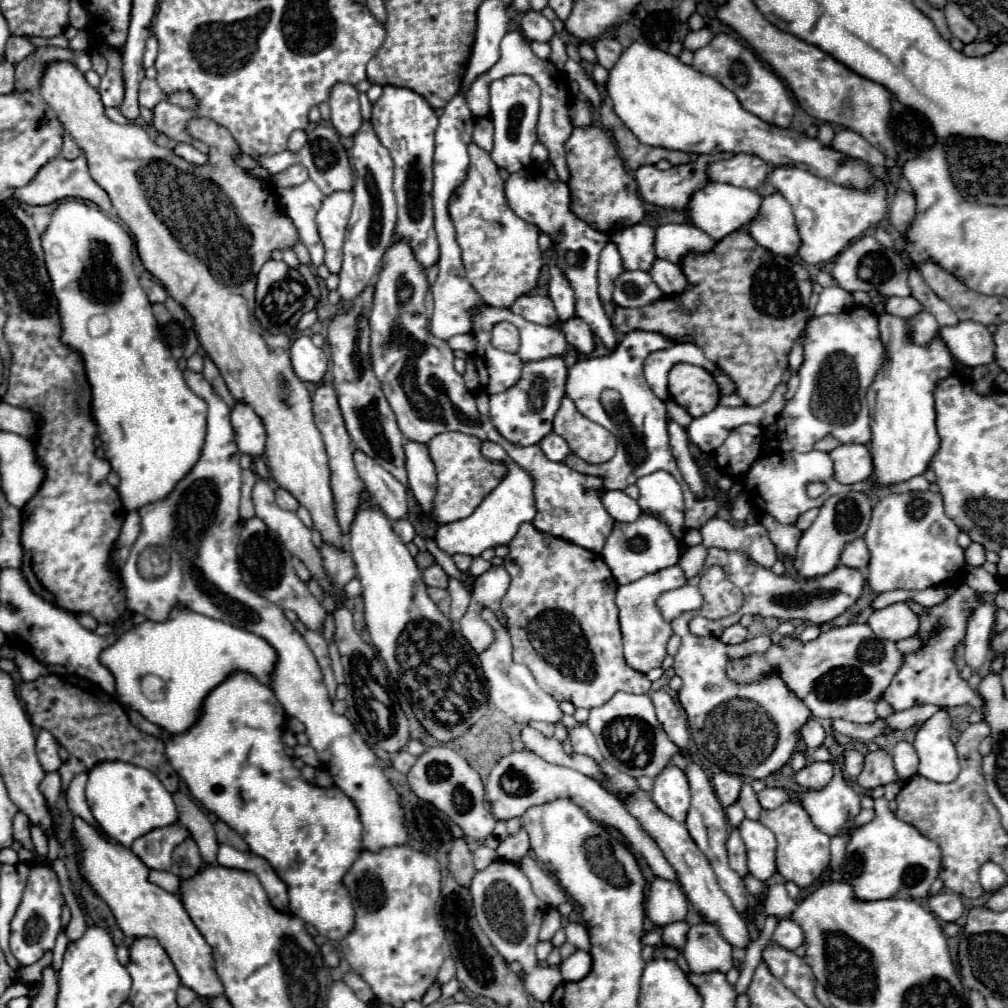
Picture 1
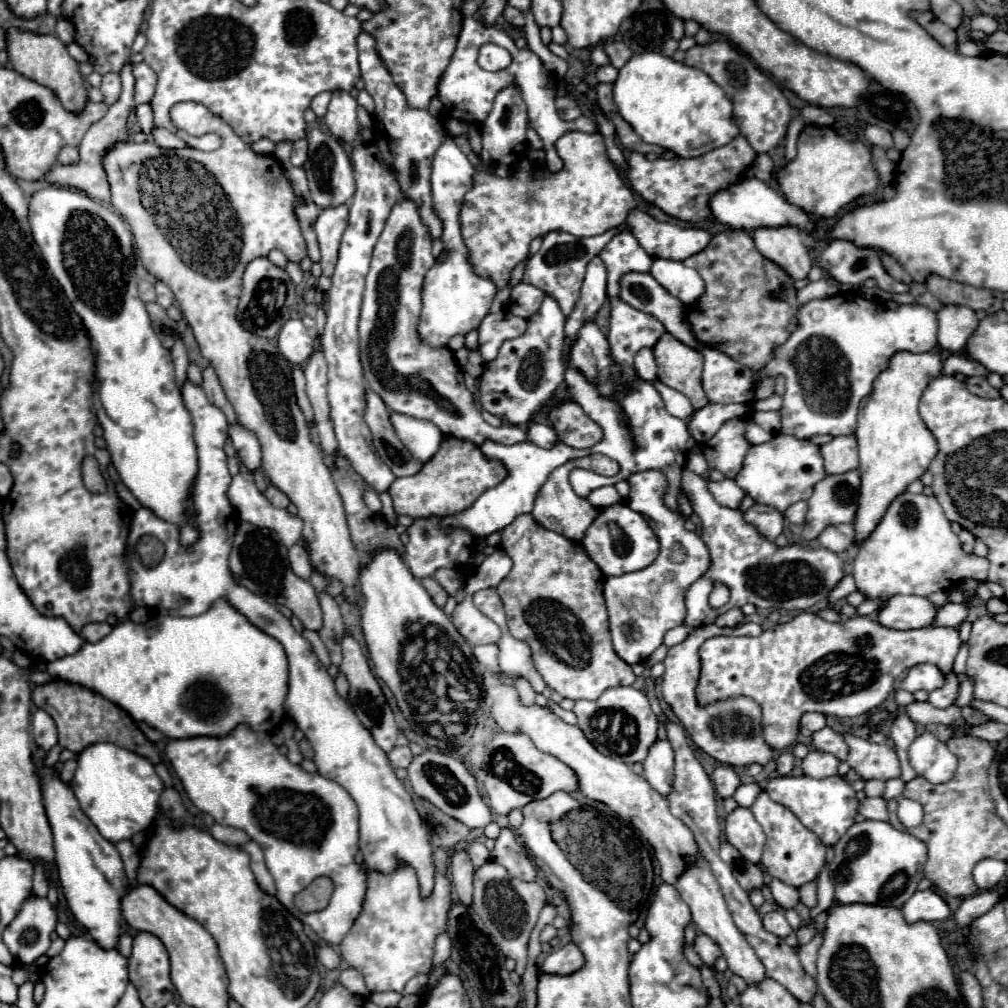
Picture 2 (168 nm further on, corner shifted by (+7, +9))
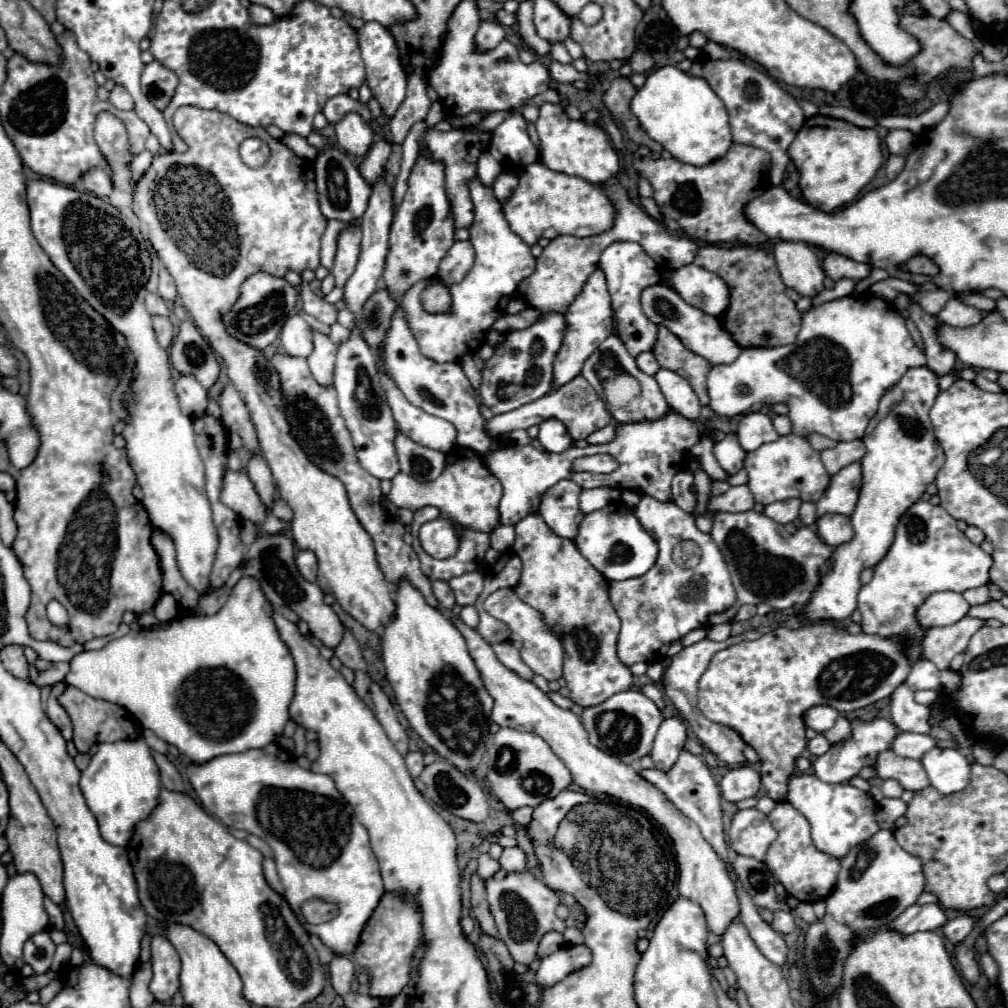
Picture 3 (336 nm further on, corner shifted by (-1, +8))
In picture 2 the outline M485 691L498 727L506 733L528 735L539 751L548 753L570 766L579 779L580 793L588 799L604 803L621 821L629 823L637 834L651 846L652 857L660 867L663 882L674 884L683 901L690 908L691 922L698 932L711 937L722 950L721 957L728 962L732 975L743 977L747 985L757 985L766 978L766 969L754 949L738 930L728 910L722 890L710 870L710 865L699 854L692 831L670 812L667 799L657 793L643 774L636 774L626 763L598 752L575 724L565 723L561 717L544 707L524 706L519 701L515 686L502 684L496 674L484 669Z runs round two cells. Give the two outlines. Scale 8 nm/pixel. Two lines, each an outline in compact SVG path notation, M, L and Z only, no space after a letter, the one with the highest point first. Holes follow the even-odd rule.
M484 669L485 691L498 727L506 733L528 735L539 751L548 753L570 766L579 779L580 793L588 799L604 803L621 821L629 823L637 834L651 846L652 857L660 867L660 877L665 883L676 883L684 868L698 856L698 846L692 831L670 812L667 799L657 793L643 774L636 774L626 763L606 757L598 752L575 724L565 723L561 717L544 707L524 706L519 701L515 686L502 684L496 674Z
M698 854L687 867L684 868L674 887L680 893L683 901L690 908L691 922L698 932L711 937L722 950L721 957L724 957L728 962L729 970L732 975L736 974L743 977L747 985L757 985L762 979L766 978L766 969L760 958L756 956L754 949L746 941L746 937L742 931L738 930L734 923L732 914L728 910L722 890L714 878L714 874L710 870L710 865Z

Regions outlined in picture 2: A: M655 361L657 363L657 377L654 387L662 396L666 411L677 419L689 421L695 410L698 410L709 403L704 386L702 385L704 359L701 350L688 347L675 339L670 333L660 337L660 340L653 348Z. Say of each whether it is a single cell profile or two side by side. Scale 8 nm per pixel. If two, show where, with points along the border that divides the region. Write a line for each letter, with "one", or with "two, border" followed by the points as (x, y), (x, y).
A: two, border (658, 380), (681, 392), (695, 409)

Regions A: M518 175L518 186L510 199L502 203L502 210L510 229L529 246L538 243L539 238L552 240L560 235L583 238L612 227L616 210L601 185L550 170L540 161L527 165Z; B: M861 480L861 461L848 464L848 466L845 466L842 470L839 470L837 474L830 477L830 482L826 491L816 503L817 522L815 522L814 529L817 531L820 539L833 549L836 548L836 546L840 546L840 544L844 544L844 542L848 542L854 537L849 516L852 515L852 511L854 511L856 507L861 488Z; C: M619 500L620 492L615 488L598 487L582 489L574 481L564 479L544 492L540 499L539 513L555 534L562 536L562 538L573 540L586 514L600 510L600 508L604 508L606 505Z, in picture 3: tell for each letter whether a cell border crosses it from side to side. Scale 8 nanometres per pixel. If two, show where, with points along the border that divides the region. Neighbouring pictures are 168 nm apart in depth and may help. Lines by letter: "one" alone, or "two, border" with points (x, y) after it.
A: one
B: two, border (817, 517), (827, 512), (838, 512), (848, 517)
C: two, border (582, 489), (578, 496), (578, 507), (585, 514)

